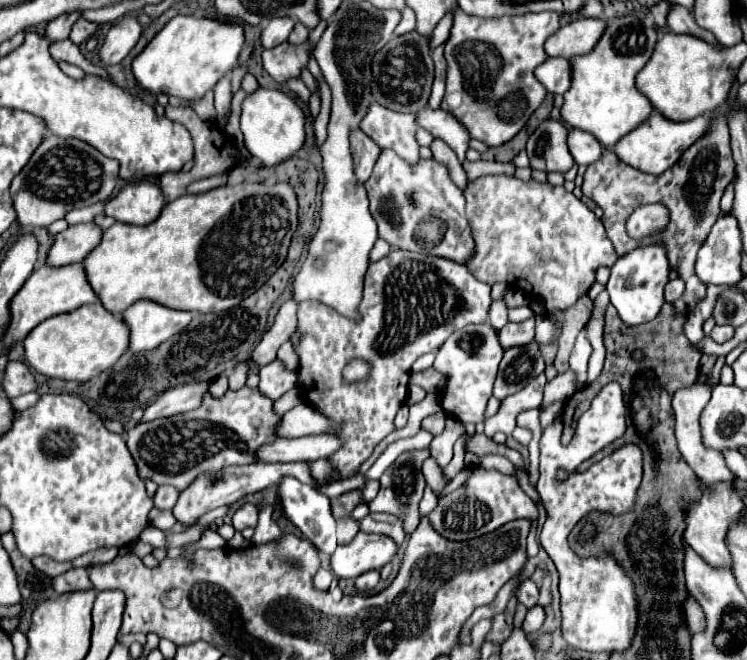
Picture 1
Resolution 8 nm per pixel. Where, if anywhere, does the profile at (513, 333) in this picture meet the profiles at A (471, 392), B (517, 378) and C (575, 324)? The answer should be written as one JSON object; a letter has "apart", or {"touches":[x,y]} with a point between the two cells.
{"A":{"touches":[499,342]},"B":{"touches":[518,345]},"C":"apart"}

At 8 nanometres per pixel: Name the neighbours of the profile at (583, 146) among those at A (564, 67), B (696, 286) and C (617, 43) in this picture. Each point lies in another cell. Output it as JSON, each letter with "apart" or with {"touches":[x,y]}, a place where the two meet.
{"A":"apart","B":{"touches":[597,159]},"C":{"touches":[590,133]}}

